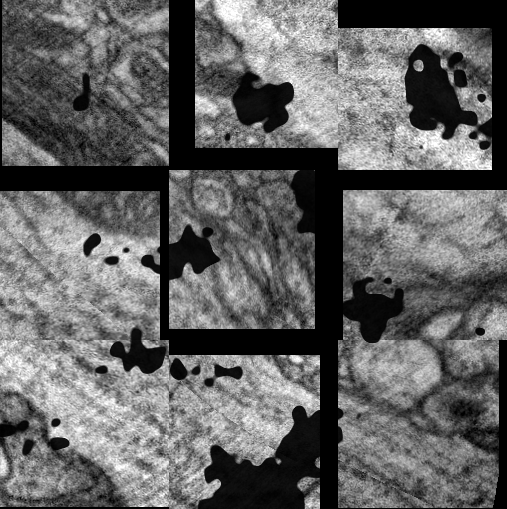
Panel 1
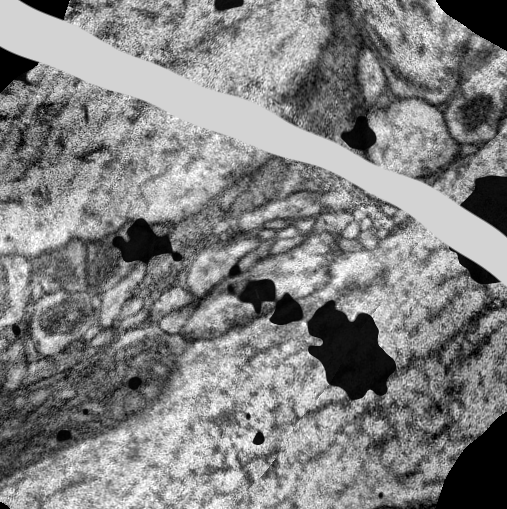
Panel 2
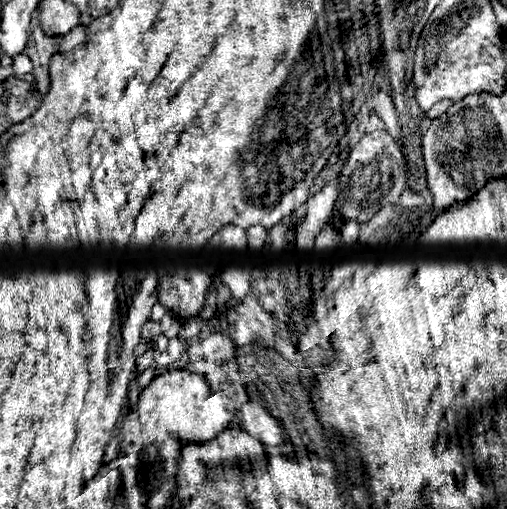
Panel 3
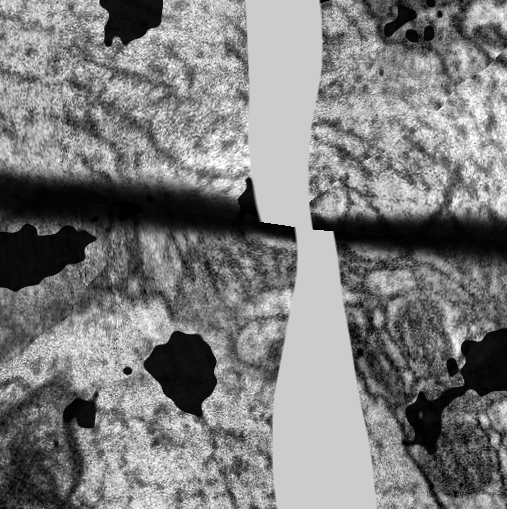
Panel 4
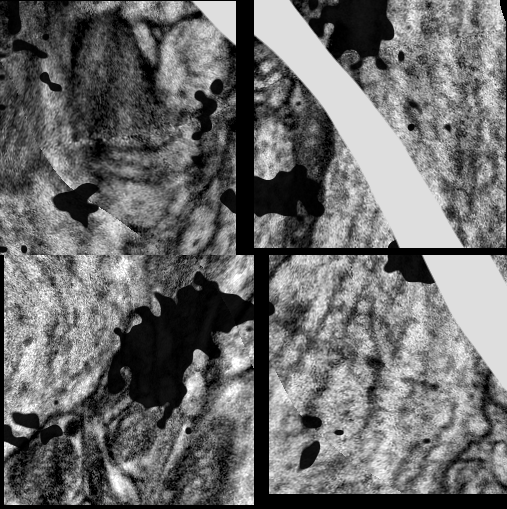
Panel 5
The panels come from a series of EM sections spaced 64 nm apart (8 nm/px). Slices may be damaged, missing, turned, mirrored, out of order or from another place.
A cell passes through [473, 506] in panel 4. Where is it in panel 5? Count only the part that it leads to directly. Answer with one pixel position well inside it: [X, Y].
[41, 476]

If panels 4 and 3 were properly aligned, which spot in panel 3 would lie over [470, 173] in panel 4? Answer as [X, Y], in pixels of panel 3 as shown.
[124, 135]

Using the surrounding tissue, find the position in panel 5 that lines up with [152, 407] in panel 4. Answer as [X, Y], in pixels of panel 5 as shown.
[49, 253]

